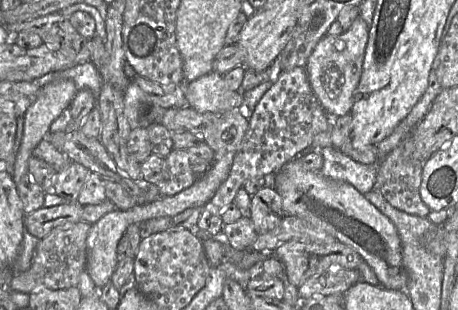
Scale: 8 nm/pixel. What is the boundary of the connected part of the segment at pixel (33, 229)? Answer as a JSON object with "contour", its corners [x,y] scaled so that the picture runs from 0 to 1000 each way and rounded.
{"contour":[[[166,652],[116,668],[94,665],[50,694],[52,739],[83,771],[92,771],[124,732],[177,716],[179,671],[181,661]]]}

